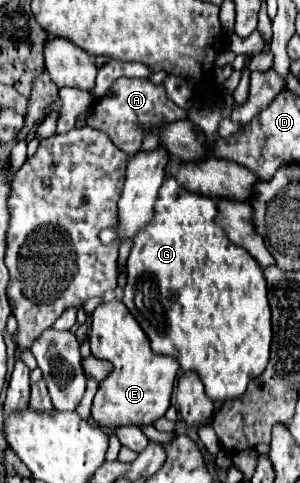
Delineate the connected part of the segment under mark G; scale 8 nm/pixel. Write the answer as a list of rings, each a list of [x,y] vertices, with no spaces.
[[[166,178],[156,206],[154,206],[154,218],[148,222],[148,226],[138,232],[134,236],[134,244],[128,256],[128,284],[124,288],[124,304],[128,306],[128,310],[132,312],[132,316],[136,318],[136,322],[140,324],[140,328],[146,332],[150,346],[156,354],[160,356],[174,356],[180,364],[180,370],[184,372],[196,372],[206,388],[206,396],[214,402],[222,402],[222,400],[234,400],[238,396],[242,396],[242,392],[246,392],[246,386],[250,382],[250,378],[260,376],[270,360],[270,344],[272,344],[272,324],[270,324],[270,306],[268,306],[268,298],[266,298],[266,280],[262,276],[262,268],[258,266],[258,262],[240,246],[232,244],[226,234],[222,232],[222,228],[218,228],[214,224],[214,216],[216,216],[216,202],[212,198],[182,190],[174,178]]]

